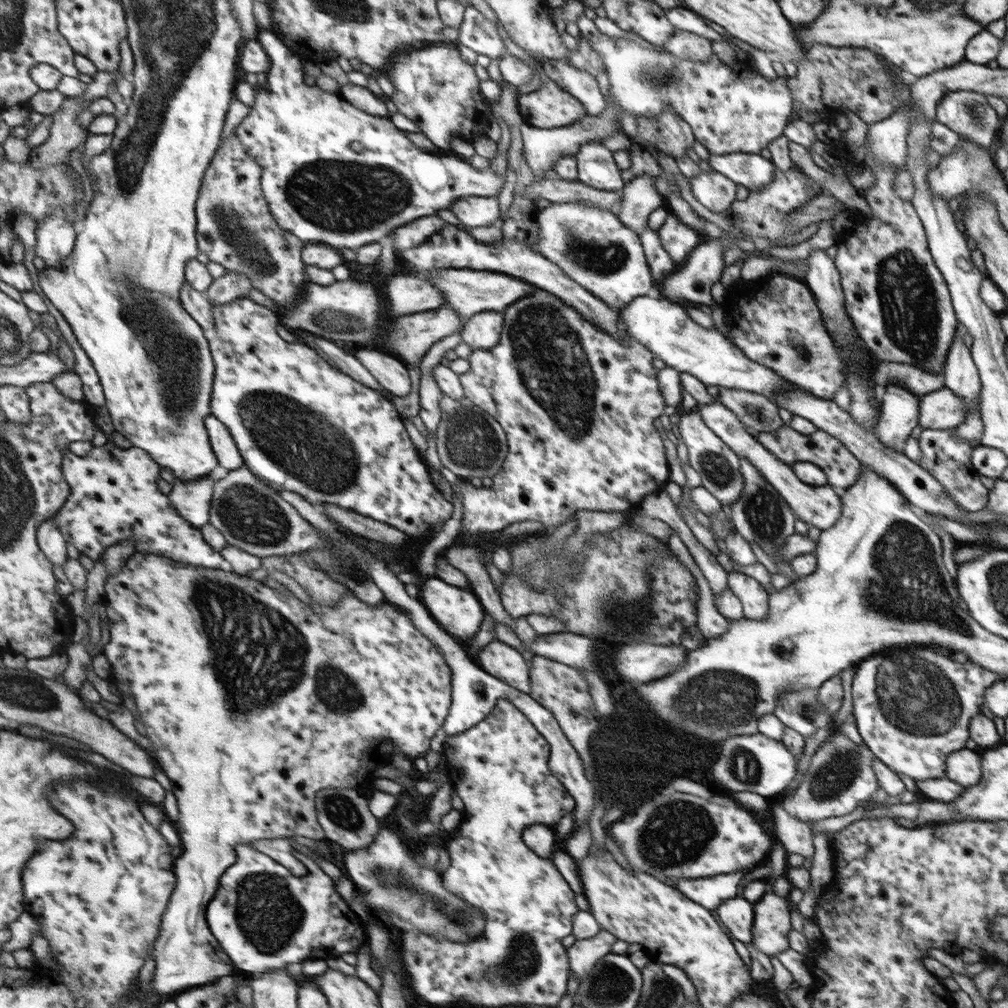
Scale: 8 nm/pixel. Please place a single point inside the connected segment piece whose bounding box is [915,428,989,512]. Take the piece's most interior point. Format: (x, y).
(945, 456)

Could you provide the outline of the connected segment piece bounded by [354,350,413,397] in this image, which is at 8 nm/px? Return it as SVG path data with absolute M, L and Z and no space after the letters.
M359 350L356 358L394 395L409 396L411 376L407 364L384 350Z

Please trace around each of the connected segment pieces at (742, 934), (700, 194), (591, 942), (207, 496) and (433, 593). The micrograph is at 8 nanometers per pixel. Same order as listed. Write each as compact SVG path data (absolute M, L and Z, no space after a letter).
M733 897L724 900L717 908L714 908L721 924L729 928L730 935L742 943L749 943L751 940L751 927L753 920L752 903L747 902L743 897Z
M715 171L689 178L691 194L710 212L724 212L735 202L735 182Z
M603 929L597 931L595 936L575 939L568 948L570 972L580 981L600 958L610 953L615 941L615 935Z
M211 475L205 479L196 480L196 482L175 481L173 489L169 494L173 508L181 516L184 516L194 527L201 529L206 524L209 524L211 520L211 507L216 483L215 478Z
M431 576L419 583L421 589L420 600L431 611L436 621L451 636L455 636L465 647L469 641L479 632L483 620L485 620L486 608L480 597L471 589L463 589L452 584L447 584L437 576Z

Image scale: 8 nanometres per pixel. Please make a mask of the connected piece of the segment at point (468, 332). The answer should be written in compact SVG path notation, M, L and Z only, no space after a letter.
M480 312L465 322L462 340L473 350L489 350L499 342L503 321L501 312Z

